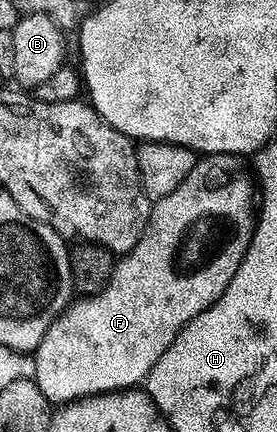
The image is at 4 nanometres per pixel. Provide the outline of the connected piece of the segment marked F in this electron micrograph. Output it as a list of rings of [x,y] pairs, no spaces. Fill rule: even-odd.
[[[210,153],[201,156],[196,162],[194,171],[190,171],[190,175],[186,175],[186,179],[182,179],[182,183],[178,183],[178,187],[174,187],[174,191],[170,191],[170,195],[155,198],[146,231],[131,252],[123,254],[117,260],[108,286],[93,297],[81,296],[79,299],[73,300],[72,304],[61,314],[59,320],[50,327],[50,331],[44,336],[39,348],[34,351],[36,362],[34,380],[42,391],[42,395],[46,395],[46,399],[53,406],[63,407],[71,402],[80,401],[83,397],[97,397],[99,393],[119,393],[122,389],[139,386],[147,378],[154,363],[158,363],[158,359],[162,359],[162,351],[166,351],[166,347],[170,347],[170,343],[174,343],[178,331],[182,331],[182,327],[186,327],[186,323],[190,323],[190,319],[194,319],[194,315],[206,311],[206,307],[210,307],[220,298],[222,291],[226,291],[230,279],[234,279],[234,271],[238,271],[238,263],[242,263],[242,259],[246,255],[246,247],[252,241],[252,232],[256,230],[258,216],[257,210],[254,208],[254,177],[249,166],[248,169],[244,166],[244,161],[243,156],[235,153]]]

